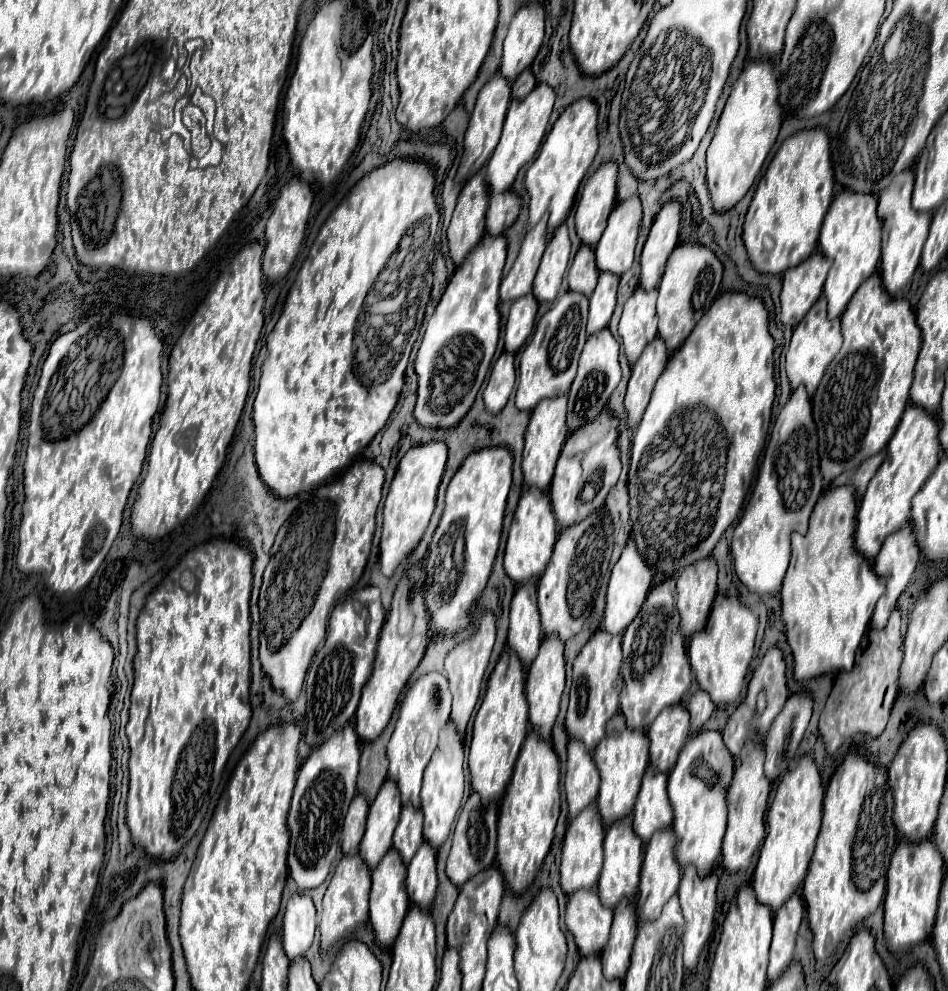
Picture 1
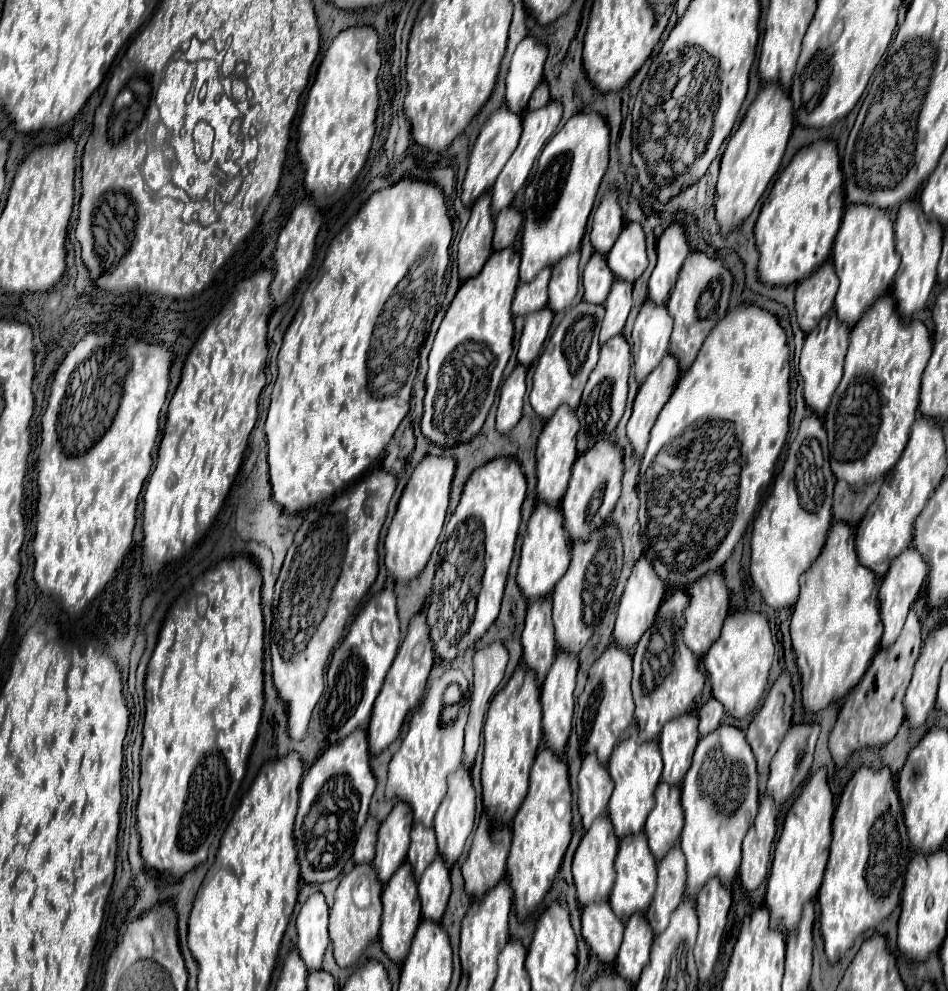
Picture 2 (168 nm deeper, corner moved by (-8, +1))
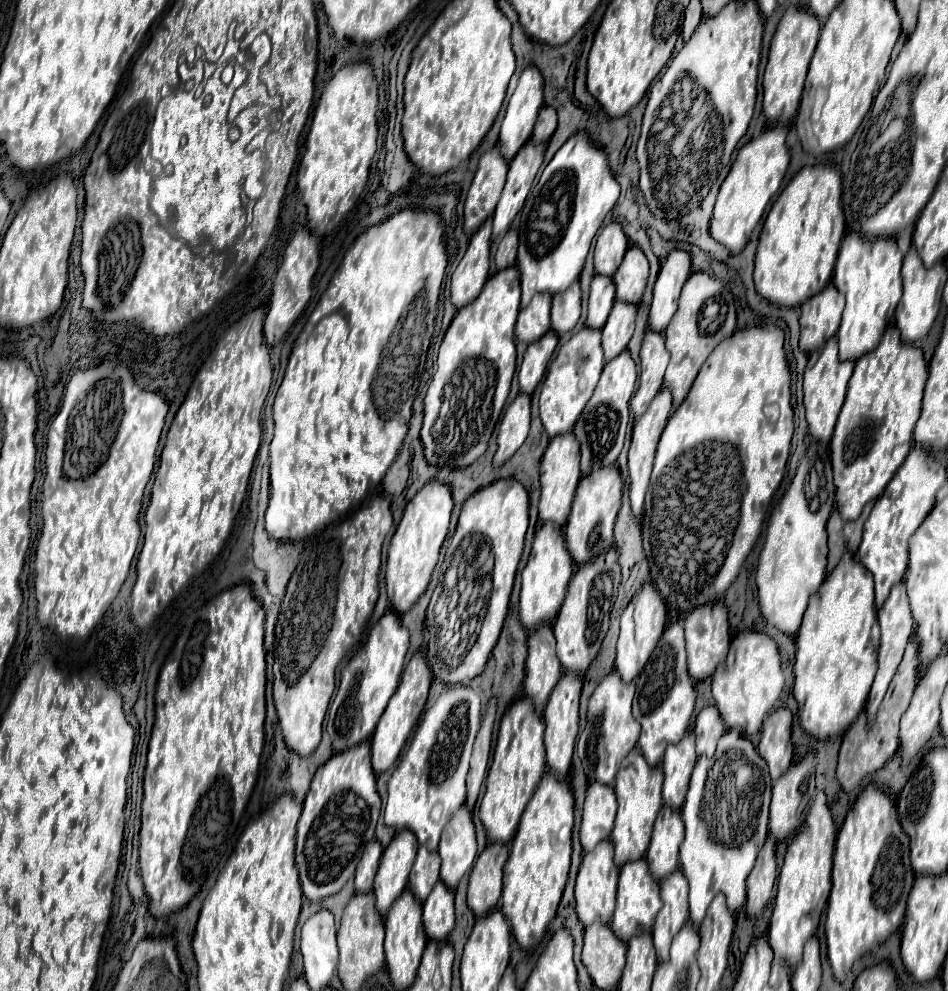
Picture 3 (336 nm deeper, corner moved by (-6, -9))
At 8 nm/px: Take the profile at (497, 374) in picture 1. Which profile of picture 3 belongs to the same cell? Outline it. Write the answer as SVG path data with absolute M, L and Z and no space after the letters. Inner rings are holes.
M518 393L518 397L508 405L500 427L498 427L498 451L494 455L494 467L500 467L510 459L518 447L528 437L530 429L530 395Z

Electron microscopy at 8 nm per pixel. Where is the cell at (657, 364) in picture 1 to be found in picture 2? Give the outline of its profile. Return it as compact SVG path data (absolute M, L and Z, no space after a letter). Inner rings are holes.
M666 355L662 359L662 363L642 383L642 387L634 399L632 417L628 421L628 439L630 439L630 443L634 447L634 455L638 459L642 459L642 455L646 451L650 429L654 427L656 417L660 415L662 407L670 399L670 395L676 387L678 375L680 375L678 361L672 355Z

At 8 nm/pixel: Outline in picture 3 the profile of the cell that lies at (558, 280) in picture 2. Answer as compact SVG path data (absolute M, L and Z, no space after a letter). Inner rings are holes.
M574 281L566 291L552 297L552 329L558 333L570 331L580 317L580 285Z

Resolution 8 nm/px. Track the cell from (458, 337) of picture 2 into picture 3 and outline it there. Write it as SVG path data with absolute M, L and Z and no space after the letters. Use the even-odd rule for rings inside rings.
M510 265L484 283L480 295L468 303L468 307L458 309L452 319L440 351L438 351L438 369L432 377L424 399L424 425L422 425L422 443L426 461L436 467L468 467L474 463L486 449L488 439L500 419L502 407L506 403L510 381L516 369L516 347L514 347L514 323L520 309L520 273L516 265Z

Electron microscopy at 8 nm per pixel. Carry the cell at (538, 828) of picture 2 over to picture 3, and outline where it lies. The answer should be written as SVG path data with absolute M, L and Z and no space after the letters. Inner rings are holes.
M552 771L544 773L534 797L526 805L516 837L510 847L510 857L504 865L504 893L502 911L512 925L512 933L522 949L540 943L548 923L556 915L560 903L572 853L572 827L574 827L574 797L566 781L558 779Z

